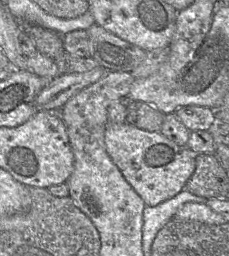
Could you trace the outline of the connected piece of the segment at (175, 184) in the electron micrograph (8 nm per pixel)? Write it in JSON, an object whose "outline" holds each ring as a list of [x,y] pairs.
{"outline":[[[109,122],[104,141],[112,162],[146,206],[153,207],[176,196],[185,189],[195,170],[197,154],[187,146],[177,145],[161,132],[149,132],[126,123]]]}

